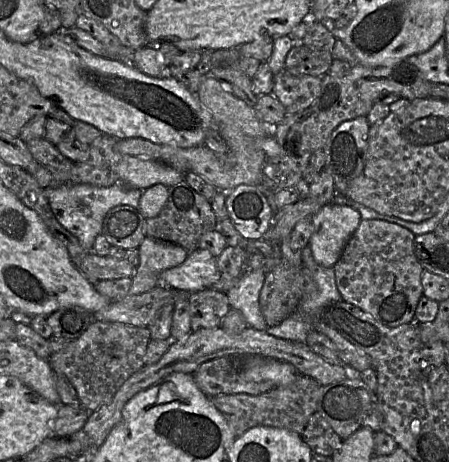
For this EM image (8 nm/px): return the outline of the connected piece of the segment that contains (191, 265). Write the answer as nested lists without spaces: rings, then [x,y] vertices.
[[[198,248],[189,253],[180,265],[163,271],[158,286],[189,293],[212,288],[222,277],[216,260],[211,252]]]

